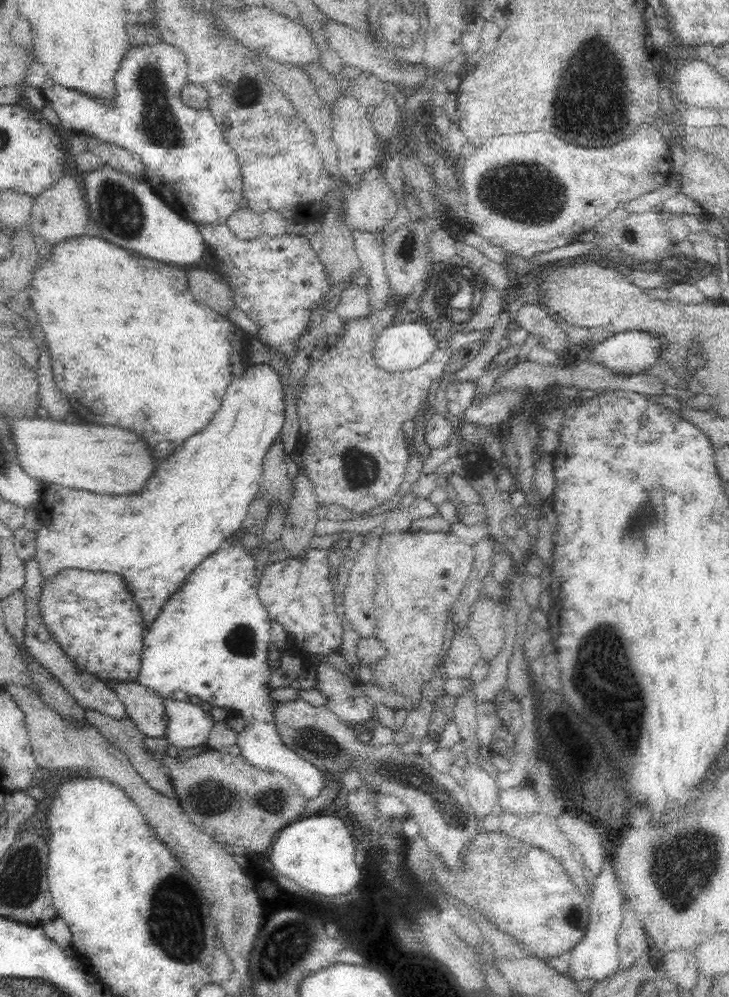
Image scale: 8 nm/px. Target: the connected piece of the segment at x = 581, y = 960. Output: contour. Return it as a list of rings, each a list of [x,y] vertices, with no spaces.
[[[606,860],[602,866],[602,872],[598,876],[589,876],[592,878],[592,896],[589,898],[590,906],[590,926],[586,936],[578,942],[577,946],[569,952],[569,979],[583,981],[585,979],[596,979],[602,981],[612,975],[620,972],[619,968],[619,949],[617,946],[617,935],[620,931],[624,910],[623,905],[626,902],[625,893],[620,890],[620,882],[614,874],[612,864]]]

